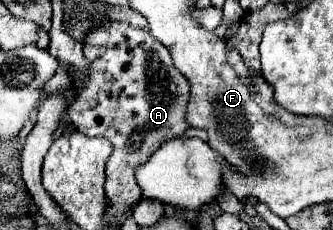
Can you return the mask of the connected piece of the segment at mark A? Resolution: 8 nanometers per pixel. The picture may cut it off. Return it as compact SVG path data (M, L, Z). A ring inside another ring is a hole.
M109 22L103 28L93 30L89 38L85 38L85 56L91 62L89 70L89 86L77 92L75 102L69 106L67 114L71 124L85 136L103 136L113 144L113 154L106 164L105 194L113 206L129 208L141 200L141 188L135 182L135 168L145 164L149 156L167 140L181 138L187 124L187 104L189 104L189 82L185 82L183 74L173 66L169 50L155 40L149 32L133 28L123 22Z

